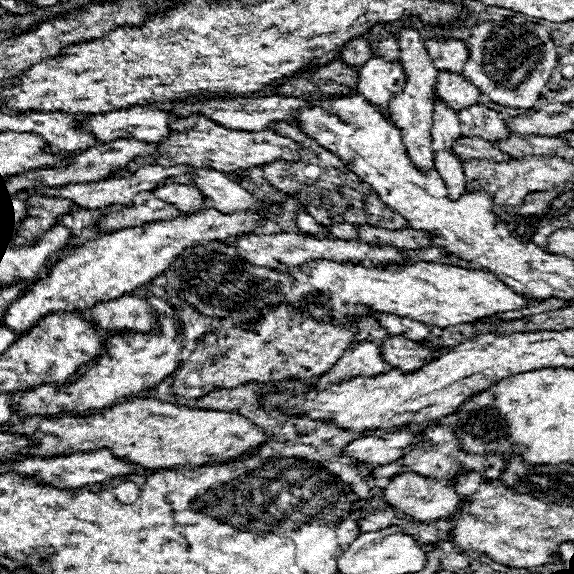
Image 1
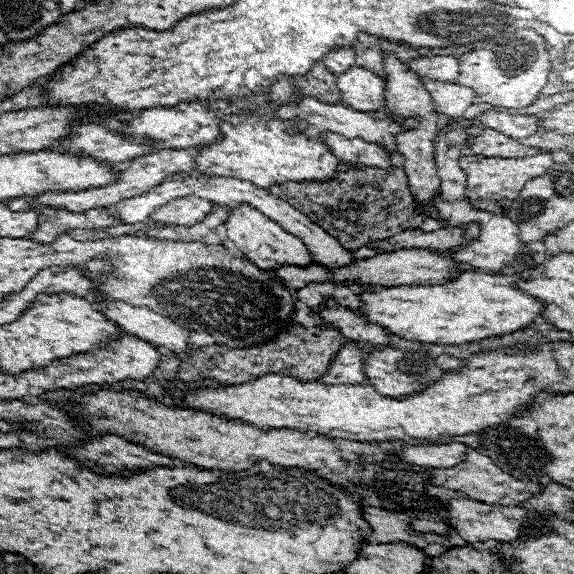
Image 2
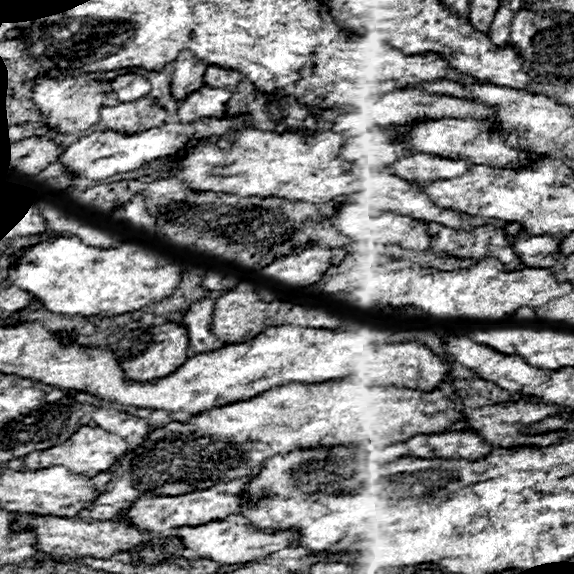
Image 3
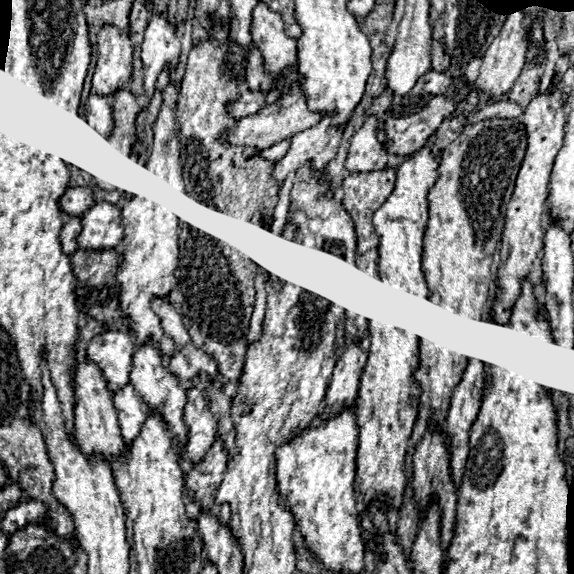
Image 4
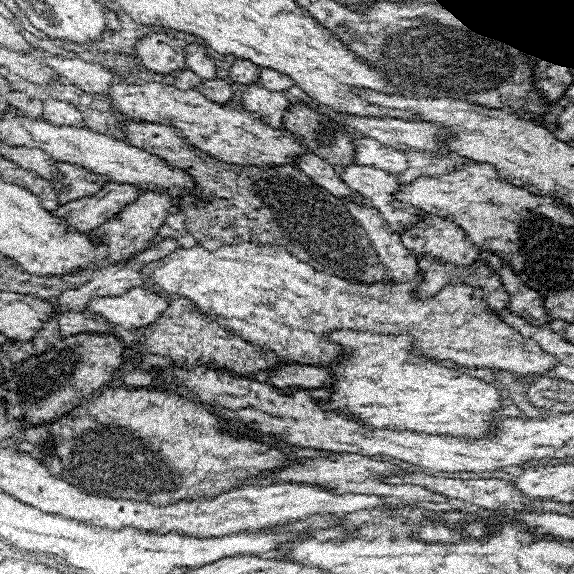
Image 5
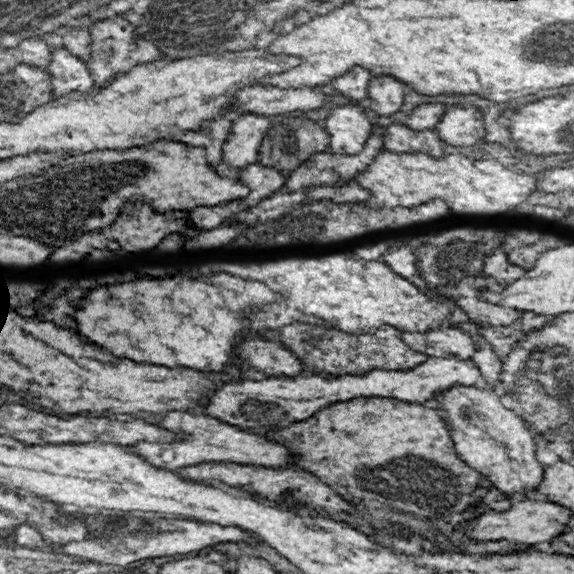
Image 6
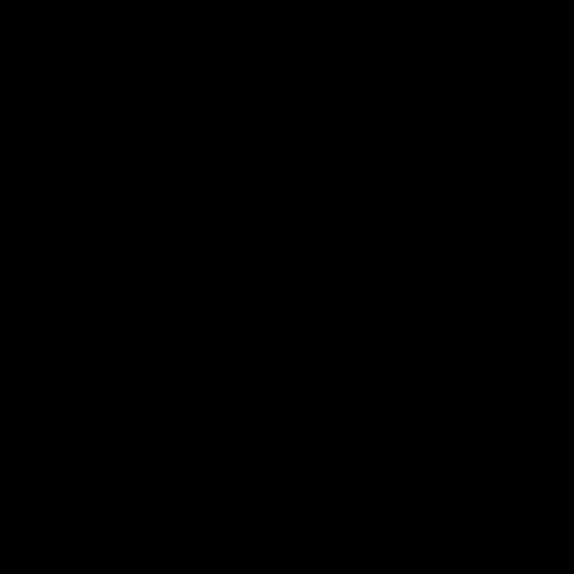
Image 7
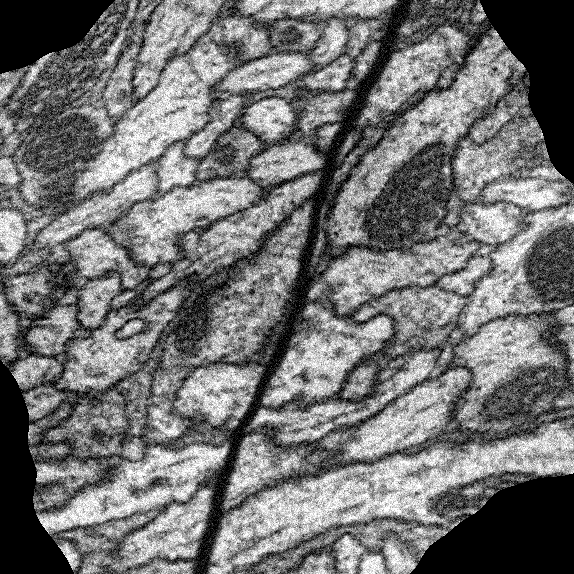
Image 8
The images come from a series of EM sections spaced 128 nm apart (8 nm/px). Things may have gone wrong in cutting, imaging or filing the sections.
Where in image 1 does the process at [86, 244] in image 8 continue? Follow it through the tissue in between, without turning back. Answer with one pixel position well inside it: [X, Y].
[188, 199]

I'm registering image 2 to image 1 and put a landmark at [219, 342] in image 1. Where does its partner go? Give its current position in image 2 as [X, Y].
[209, 351]

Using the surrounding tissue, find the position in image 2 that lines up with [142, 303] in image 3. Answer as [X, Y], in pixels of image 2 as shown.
[429, 337]

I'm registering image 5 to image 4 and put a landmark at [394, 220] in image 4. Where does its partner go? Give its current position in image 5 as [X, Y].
[212, 370]

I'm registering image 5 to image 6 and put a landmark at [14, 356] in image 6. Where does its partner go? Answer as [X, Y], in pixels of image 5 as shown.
[518, 443]

